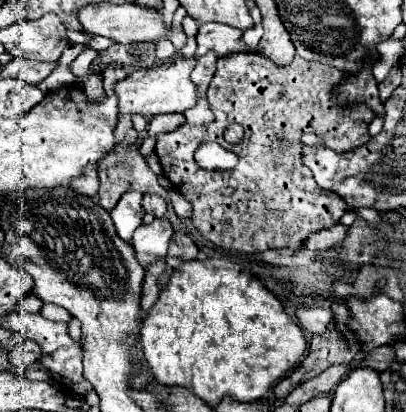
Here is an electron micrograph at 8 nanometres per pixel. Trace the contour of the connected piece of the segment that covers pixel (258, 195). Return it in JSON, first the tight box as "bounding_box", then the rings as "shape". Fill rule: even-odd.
{"bounding_box":[156,54,374,254],"shape":[[[230,54],[218,60],[218,70],[206,92],[210,110],[214,112],[214,122],[210,122],[208,126],[192,126],[186,122],[174,132],[156,138],[156,152],[164,174],[168,176],[172,186],[186,200],[192,202],[194,214],[190,220],[204,238],[208,238],[220,248],[256,254],[282,246],[300,248],[302,240],[310,232],[318,232],[322,228],[338,224],[348,206],[340,196],[318,188],[312,174],[300,160],[300,136],[304,132],[316,134],[334,152],[350,152],[370,140],[368,126],[374,120],[374,112],[364,104],[356,104],[352,108],[340,108],[334,104],[332,88],[342,80],[342,76],[344,74],[336,68],[324,66],[320,62],[308,62],[300,56],[296,56],[294,62],[286,68],[276,66],[260,54]],[[234,122],[244,126],[244,136],[238,144],[228,144],[224,131],[226,126]],[[207,141],[216,142],[232,150],[238,156],[238,164],[232,170],[202,170],[194,160],[194,152],[200,144]]]}

